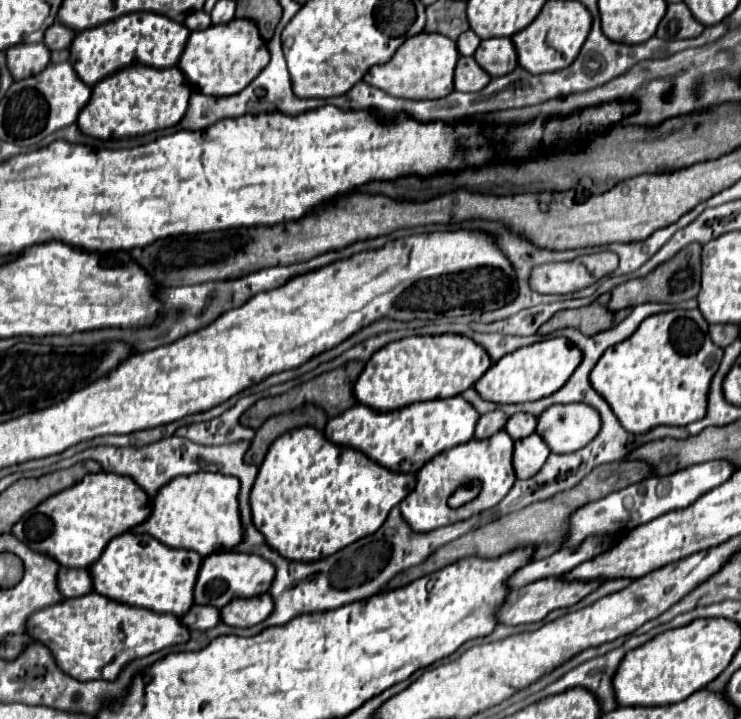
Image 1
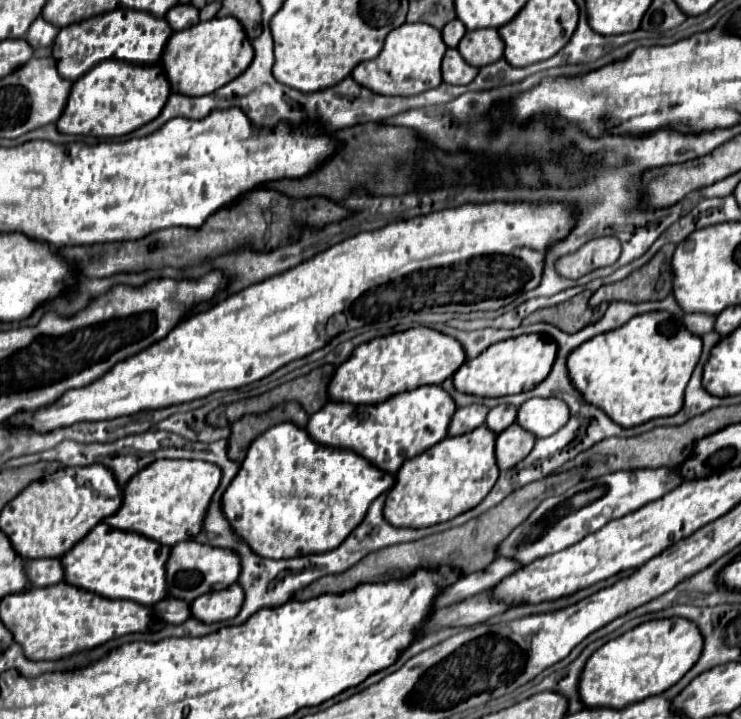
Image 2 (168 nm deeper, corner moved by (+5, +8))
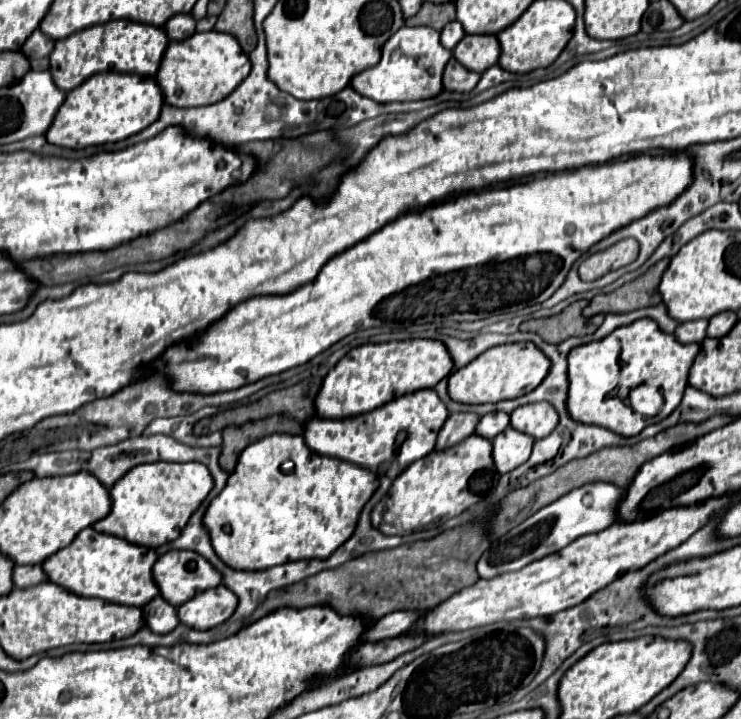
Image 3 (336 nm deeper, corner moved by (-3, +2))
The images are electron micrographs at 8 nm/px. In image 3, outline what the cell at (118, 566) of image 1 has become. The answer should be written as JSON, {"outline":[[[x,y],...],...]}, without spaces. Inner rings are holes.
{"outline":[[[86,527],[78,533],[78,539],[74,539],[66,549],[50,555],[42,563],[42,569],[50,583],[60,585],[70,593],[82,597],[100,597],[104,601],[120,605],[144,607],[150,599],[158,595],[158,587],[150,577],[150,569],[156,559],[158,553],[150,547],[134,545],[122,541],[120,537],[98,533],[92,527]]]}

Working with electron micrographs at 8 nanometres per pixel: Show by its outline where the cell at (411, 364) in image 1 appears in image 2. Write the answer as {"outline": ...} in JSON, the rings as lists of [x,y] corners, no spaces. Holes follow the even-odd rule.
{"outline":[[[426,327],[396,331],[358,345],[350,359],[336,369],[328,391],[332,401],[352,405],[382,403],[392,395],[412,391],[422,385],[442,385],[442,381],[450,379],[464,361],[466,351],[462,351],[460,343],[446,333]]]}

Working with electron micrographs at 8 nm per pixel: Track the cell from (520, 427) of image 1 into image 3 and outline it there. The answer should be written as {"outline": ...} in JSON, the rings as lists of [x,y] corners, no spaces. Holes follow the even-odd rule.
{"outline":[[[494,411],[494,413],[486,413],[484,417],[480,417],[478,425],[476,425],[476,433],[480,437],[486,439],[494,439],[498,433],[502,433],[506,427],[510,425],[510,417],[504,411]]]}

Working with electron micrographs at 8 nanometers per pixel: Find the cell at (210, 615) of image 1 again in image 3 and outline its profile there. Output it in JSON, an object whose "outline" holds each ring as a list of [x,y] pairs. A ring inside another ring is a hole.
{"outline":[[[160,595],[142,609],[146,613],[146,627],[154,633],[170,633],[180,621],[176,615],[176,607],[172,607],[168,601],[164,601]]]}

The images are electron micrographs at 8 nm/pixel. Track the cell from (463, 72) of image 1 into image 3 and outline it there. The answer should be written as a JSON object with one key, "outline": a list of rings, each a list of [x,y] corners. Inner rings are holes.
{"outline":[[[456,59],[448,61],[444,69],[444,77],[442,77],[442,85],[446,91],[460,91],[460,93],[472,91],[478,81],[480,81],[480,73],[466,69]]]}

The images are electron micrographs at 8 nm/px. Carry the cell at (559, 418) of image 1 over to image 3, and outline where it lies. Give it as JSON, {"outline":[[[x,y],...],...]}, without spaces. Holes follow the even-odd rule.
{"outline":[[[546,401],[530,403],[530,405],[518,407],[510,413],[510,425],[520,433],[542,439],[542,437],[550,435],[552,429],[558,425],[558,413]]]}

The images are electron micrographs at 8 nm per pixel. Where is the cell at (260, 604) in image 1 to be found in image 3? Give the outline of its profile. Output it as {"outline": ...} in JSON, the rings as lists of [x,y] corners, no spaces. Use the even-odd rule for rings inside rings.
{"outline":[[[220,585],[220,589],[206,589],[206,593],[198,593],[198,597],[192,597],[186,605],[180,605],[178,619],[192,629],[206,631],[226,621],[234,613],[236,605],[238,599],[234,593]]]}

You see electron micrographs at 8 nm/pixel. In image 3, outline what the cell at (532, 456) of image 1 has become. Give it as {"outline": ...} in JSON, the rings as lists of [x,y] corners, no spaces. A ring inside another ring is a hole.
{"outline":[[[506,427],[506,431],[498,433],[498,437],[492,439],[492,457],[496,471],[508,473],[528,461],[532,453],[532,443],[534,437],[518,433],[514,427]]]}

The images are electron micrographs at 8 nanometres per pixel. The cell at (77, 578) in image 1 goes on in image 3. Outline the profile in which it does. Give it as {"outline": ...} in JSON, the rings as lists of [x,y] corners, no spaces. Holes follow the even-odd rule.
{"outline":[[[24,565],[24,567],[14,569],[12,581],[14,581],[14,587],[26,589],[26,587],[32,587],[32,585],[46,581],[46,575],[44,575],[40,565]]]}

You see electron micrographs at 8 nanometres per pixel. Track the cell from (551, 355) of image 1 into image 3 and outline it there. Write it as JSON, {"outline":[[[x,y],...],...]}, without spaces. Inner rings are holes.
{"outline":[[[508,343],[480,353],[474,361],[448,377],[448,395],[458,403],[498,403],[536,389],[550,369],[550,361],[534,343]]]}

